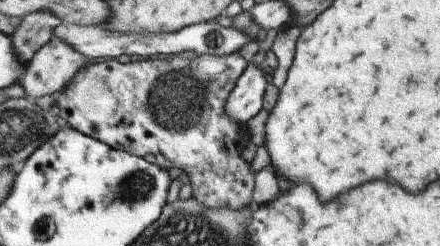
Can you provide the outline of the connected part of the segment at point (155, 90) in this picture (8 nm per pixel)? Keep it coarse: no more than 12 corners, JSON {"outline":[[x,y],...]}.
{"outline":[[239,54],[89,62],[62,123],[163,154],[207,208],[253,204],[227,148]]}

